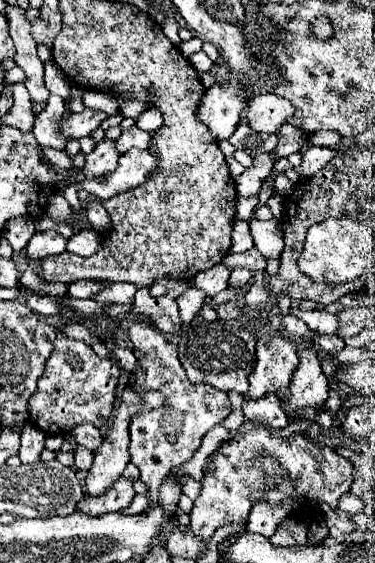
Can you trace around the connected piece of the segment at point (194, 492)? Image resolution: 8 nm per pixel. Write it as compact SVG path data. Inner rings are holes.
M192 477L184 479L184 495L188 495L190 499L196 499L200 495L200 491L202 491L202 483L200 481L196 481Z

